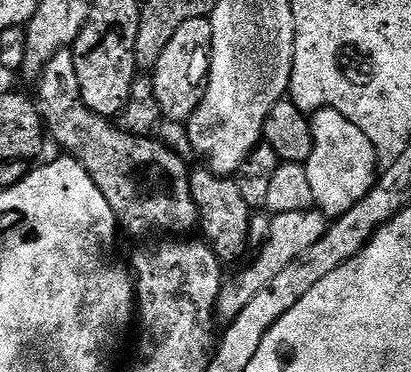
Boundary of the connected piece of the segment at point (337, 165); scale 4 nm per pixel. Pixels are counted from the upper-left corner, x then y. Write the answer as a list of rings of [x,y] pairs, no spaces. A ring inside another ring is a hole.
[[[322,108],[311,113],[310,123],[314,150],[304,165],[306,178],[310,178],[310,190],[314,190],[314,205],[329,218],[346,214],[376,185],[378,179],[378,161],[370,138],[350,122],[342,118],[338,110]]]

